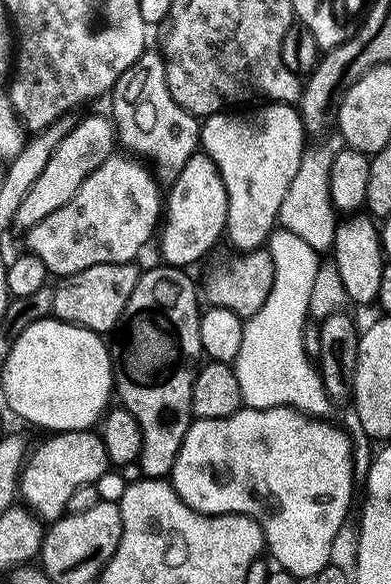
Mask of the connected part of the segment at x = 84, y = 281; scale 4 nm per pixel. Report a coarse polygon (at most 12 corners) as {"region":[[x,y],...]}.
{"region":[[98,263],[52,289],[51,316],[101,335],[142,272]]}

